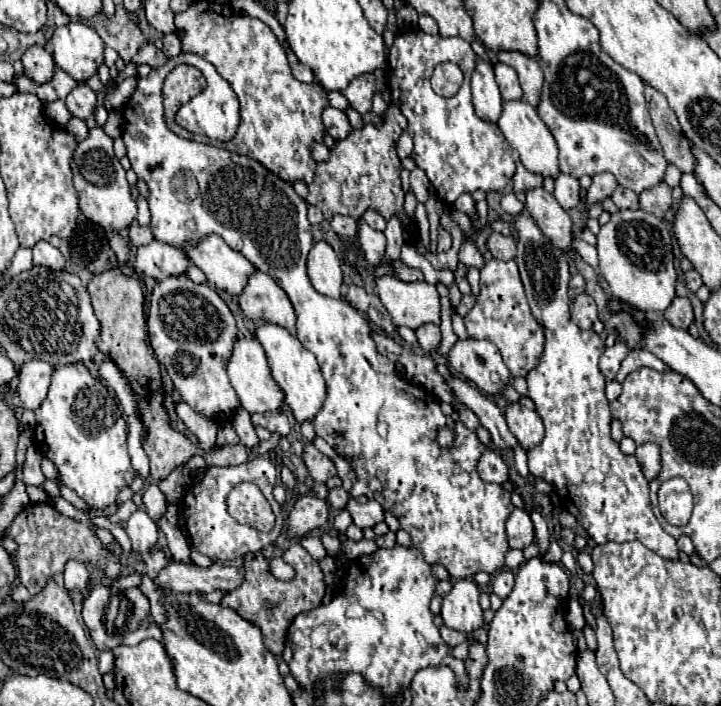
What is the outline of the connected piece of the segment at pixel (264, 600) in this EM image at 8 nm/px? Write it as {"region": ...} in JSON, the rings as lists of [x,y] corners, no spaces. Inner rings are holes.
{"region":[[[298,551],[298,567],[296,567],[296,577],[292,581],[278,581],[268,571],[265,563],[267,560],[262,555],[244,559],[244,565],[242,565],[244,583],[240,587],[236,587],[234,591],[226,593],[226,597],[220,603],[224,607],[234,609],[240,617],[250,621],[252,625],[258,625],[264,635],[264,645],[274,655],[280,655],[284,651],[286,631],[288,631],[290,623],[294,621],[294,617],[298,613],[318,607],[324,597],[324,575],[322,575],[318,563],[310,555],[306,557],[304,553],[306,551]]]}

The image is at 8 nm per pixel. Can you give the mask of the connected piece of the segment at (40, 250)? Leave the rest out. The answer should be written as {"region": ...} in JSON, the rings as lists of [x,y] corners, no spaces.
{"region":[[[40,241],[34,245],[34,265],[44,265],[52,269],[64,269],[64,257],[62,253],[52,247],[48,241]]]}

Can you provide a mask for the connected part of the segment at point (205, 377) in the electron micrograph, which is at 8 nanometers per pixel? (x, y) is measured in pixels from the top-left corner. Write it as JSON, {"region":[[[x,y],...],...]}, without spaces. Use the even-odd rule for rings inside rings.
{"region":[[[172,275],[162,281],[156,281],[150,297],[150,311],[148,311],[148,337],[158,361],[166,367],[168,377],[172,379],[174,387],[182,395],[182,399],[202,417],[214,419],[218,423],[230,421],[234,411],[240,407],[238,395],[230,385],[226,365],[232,355],[236,343],[236,321],[230,313],[228,305],[220,299],[220,295],[208,283],[194,283],[186,275]]]}

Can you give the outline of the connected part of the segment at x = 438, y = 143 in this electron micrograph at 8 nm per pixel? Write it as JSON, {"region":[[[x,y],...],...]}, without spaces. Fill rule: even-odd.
{"region":[[[420,29],[396,35],[388,54],[392,102],[400,107],[402,115],[408,119],[408,133],[414,139],[412,157],[416,159],[416,165],[428,175],[436,197],[446,205],[454,205],[462,193],[474,193],[478,189],[500,191],[508,185],[516,171],[512,147],[500,129],[492,123],[484,123],[474,113],[470,77],[476,61],[478,57],[468,41],[460,37],[444,39],[440,35],[428,35]],[[444,61],[458,63],[464,73],[460,95],[448,99],[436,95],[430,87],[434,67]]]}

